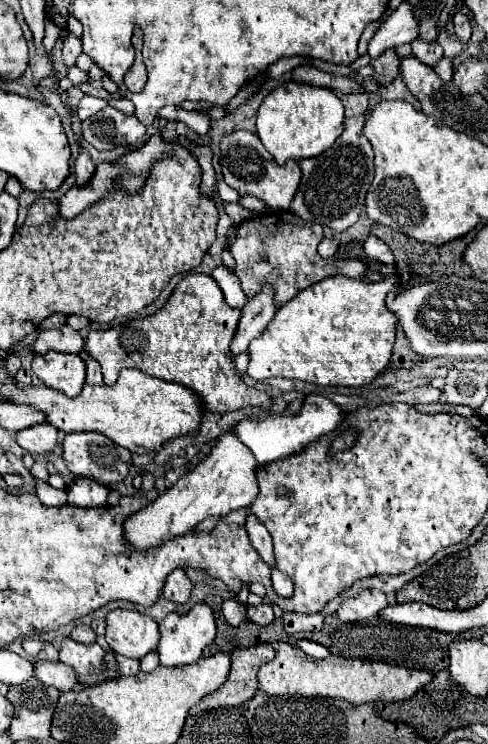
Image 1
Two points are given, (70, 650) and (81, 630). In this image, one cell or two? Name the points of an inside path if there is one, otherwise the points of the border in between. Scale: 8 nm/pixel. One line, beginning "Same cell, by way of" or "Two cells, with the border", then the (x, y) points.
Two cells, with the border (70, 637), (73, 640), (76, 640), (77, 642), (82, 642), (83, 644), (92, 644), (96, 642)

